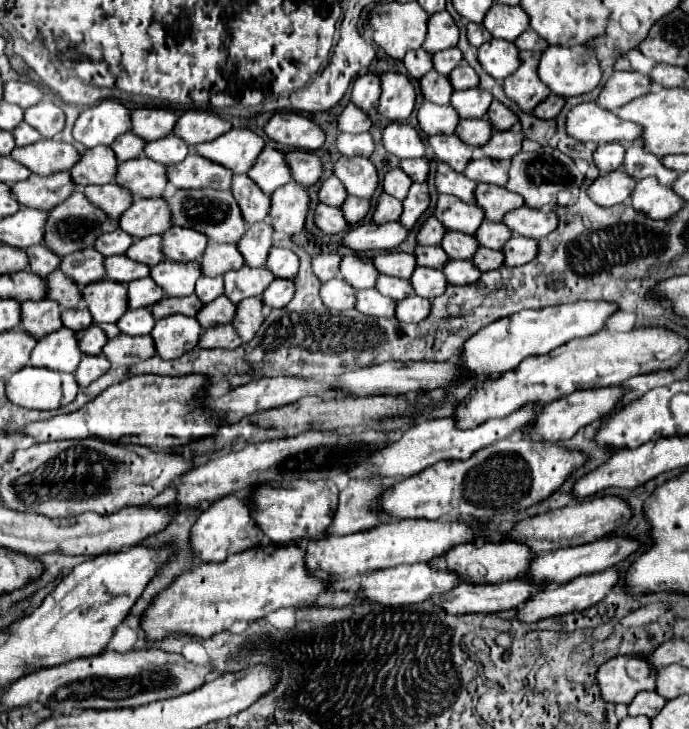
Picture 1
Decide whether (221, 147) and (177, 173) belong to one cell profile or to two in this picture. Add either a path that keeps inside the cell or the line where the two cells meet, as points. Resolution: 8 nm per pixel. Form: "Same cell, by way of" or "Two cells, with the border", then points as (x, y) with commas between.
Two cells, with the border (189, 153), (195, 153), (195, 155), (203, 156), (216, 164), (221, 164), (224, 168), (231, 170), (233, 174)

